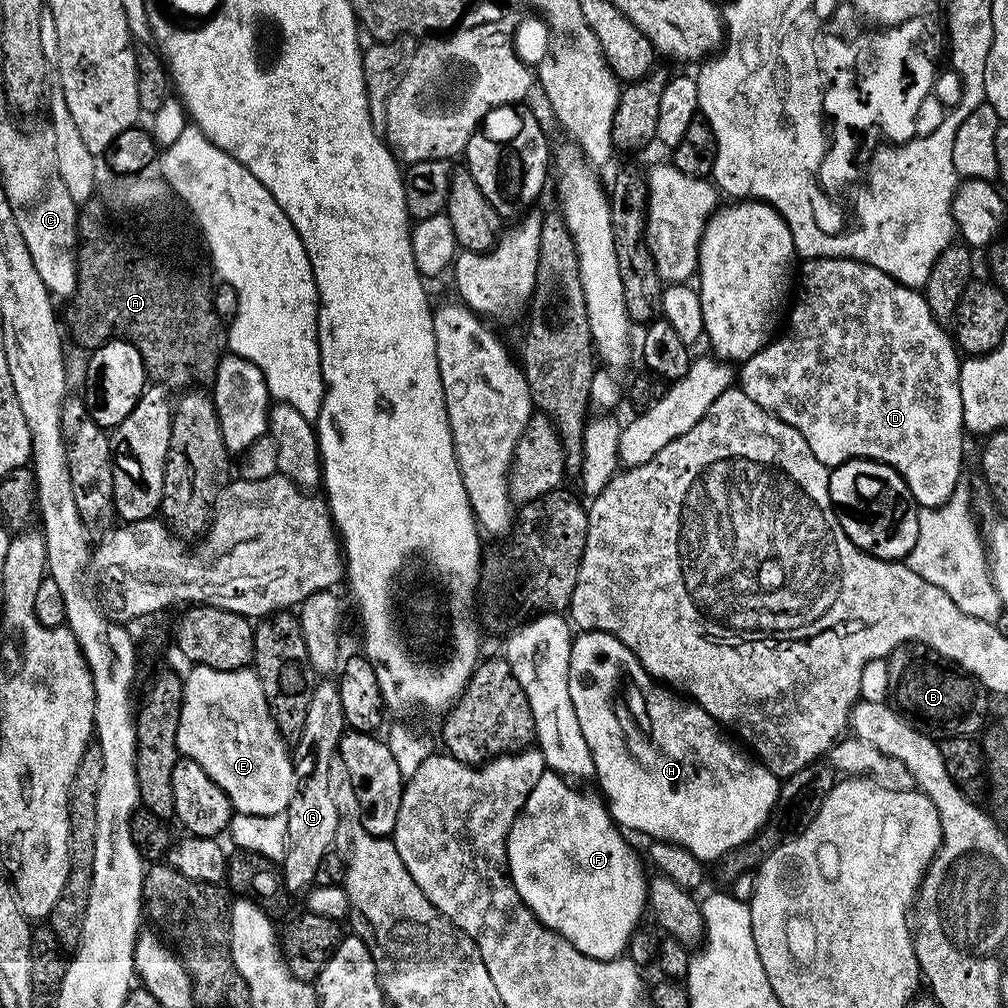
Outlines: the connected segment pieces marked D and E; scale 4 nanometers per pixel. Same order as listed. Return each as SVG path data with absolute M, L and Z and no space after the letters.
M820 256L817 260L804 260L798 268L798 291L786 316L784 336L783 332L777 335L771 344L739 365L738 386L744 391L746 398L758 402L762 410L774 413L782 418L782 422L794 426L794 430L804 435L810 450L814 450L814 458L818 458L818 462L825 464L829 470L848 460L879 460L880 463L891 466L904 479L921 509L941 508L954 494L957 484L961 483L960 471L964 468L964 436L966 437L960 389L962 356L953 337L949 333L947 336L944 331L945 325L939 324L934 314L930 314L930 306L923 295L917 289L899 284L897 280L890 278L890 274L863 264L860 260L848 260L845 256Z
M213 668L191 669L189 676L183 677L182 718L178 718L178 750L185 760L198 762L214 782L230 798L233 809L239 814L259 816L279 816L287 813L288 803L298 791L298 776L292 769L288 757L285 737L280 735L278 726L266 706L266 694L258 682L255 671L239 668L233 672L219 672Z

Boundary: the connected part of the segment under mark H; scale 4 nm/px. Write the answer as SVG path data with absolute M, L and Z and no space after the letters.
M580 632L573 639L570 698L592 755L595 779L600 779L599 791L621 829L653 836L653 841L690 850L699 860L716 862L756 836L772 807L777 807L781 785L777 776L747 751L739 752L706 710L653 680L618 638L605 632Z

